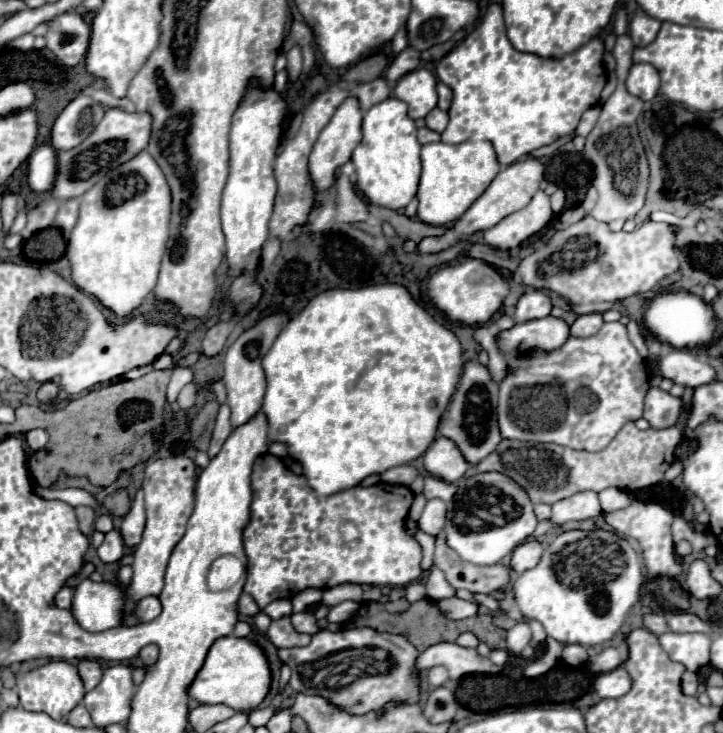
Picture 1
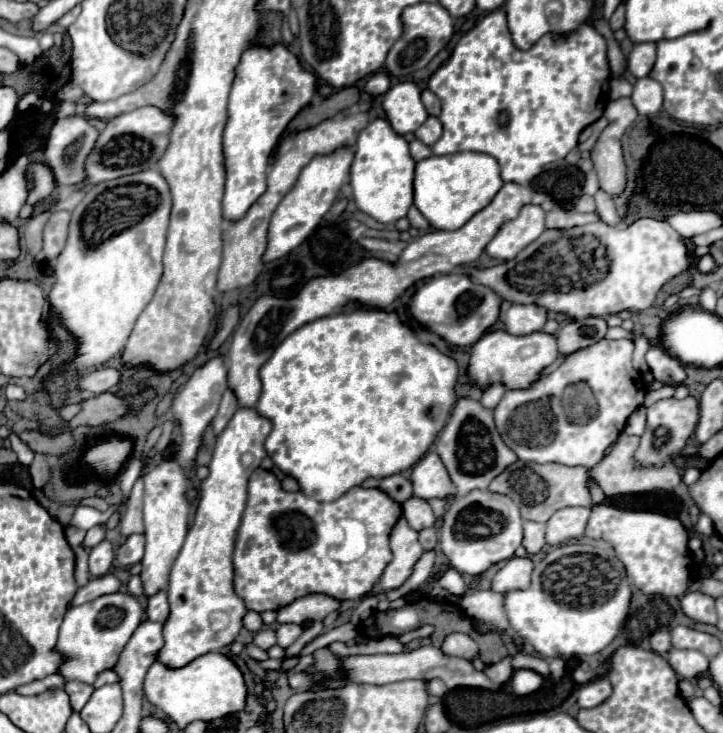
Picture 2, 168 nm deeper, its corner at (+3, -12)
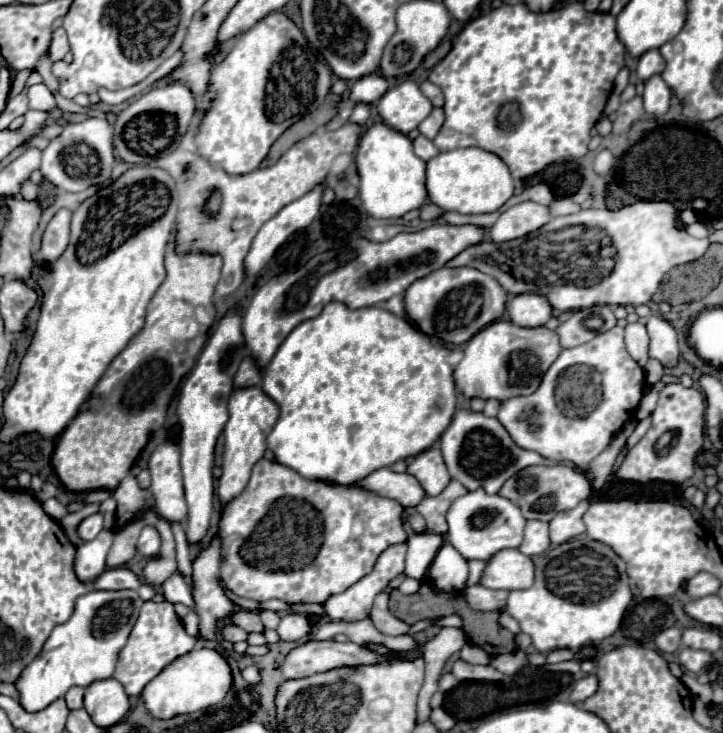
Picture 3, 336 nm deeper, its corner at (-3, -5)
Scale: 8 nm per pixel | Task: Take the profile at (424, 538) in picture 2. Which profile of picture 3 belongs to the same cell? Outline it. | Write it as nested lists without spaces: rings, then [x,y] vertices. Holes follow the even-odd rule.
[[[405,509],[405,511],[407,511],[407,515],[409,515],[409,523],[411,523],[413,531],[415,531],[415,533],[425,533],[425,531],[427,531],[427,523],[425,523],[425,519],[417,513],[417,509]]]

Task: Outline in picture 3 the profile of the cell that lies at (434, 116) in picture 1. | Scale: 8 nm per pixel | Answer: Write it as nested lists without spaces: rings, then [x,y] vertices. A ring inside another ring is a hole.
[[[433,109],[433,111],[431,111],[431,115],[429,115],[421,125],[419,125],[421,135],[425,135],[425,137],[429,137],[429,139],[433,139],[433,137],[439,133],[439,129],[443,127],[443,121],[445,121],[443,109]]]

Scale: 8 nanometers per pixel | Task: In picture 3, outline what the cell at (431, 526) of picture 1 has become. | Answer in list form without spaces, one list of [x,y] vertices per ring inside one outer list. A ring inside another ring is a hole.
[[[389,467],[377,469],[363,481],[357,481],[367,491],[397,499],[403,507],[417,507],[425,499],[425,489],[409,473],[395,473]]]

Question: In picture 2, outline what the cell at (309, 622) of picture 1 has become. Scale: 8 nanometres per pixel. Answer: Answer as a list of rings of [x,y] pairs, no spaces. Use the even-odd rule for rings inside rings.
[[[279,624],[277,630],[275,630],[277,644],[281,648],[287,648],[287,646],[291,646],[301,636],[301,632],[303,632],[303,628],[299,624]]]

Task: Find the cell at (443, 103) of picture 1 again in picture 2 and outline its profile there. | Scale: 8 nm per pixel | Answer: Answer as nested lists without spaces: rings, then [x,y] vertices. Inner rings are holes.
[[[423,90],[423,92],[421,92],[421,102],[425,104],[429,116],[439,116],[439,112],[441,112],[441,102],[439,102],[439,98],[437,98],[431,90]]]

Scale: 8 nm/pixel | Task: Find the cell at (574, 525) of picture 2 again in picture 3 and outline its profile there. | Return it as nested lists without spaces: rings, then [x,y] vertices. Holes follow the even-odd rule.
[[[581,501],[575,509],[557,513],[551,521],[551,543],[553,545],[561,545],[563,541],[569,541],[581,533],[585,533],[585,525],[583,525],[583,515],[589,509],[589,501]]]

